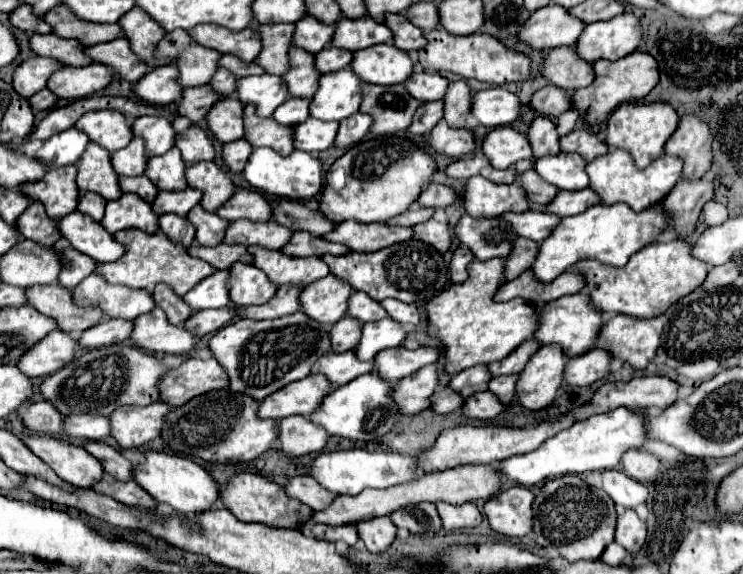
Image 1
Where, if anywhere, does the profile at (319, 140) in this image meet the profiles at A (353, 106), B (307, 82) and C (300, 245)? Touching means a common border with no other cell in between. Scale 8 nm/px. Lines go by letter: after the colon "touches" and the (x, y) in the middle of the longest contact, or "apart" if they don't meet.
A: touches (324, 120)
B: apart
C: apart

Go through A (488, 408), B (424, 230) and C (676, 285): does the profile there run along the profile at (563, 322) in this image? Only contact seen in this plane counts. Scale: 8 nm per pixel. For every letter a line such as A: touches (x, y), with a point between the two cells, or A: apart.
A: apart
B: apart
C: touches (593, 304)

